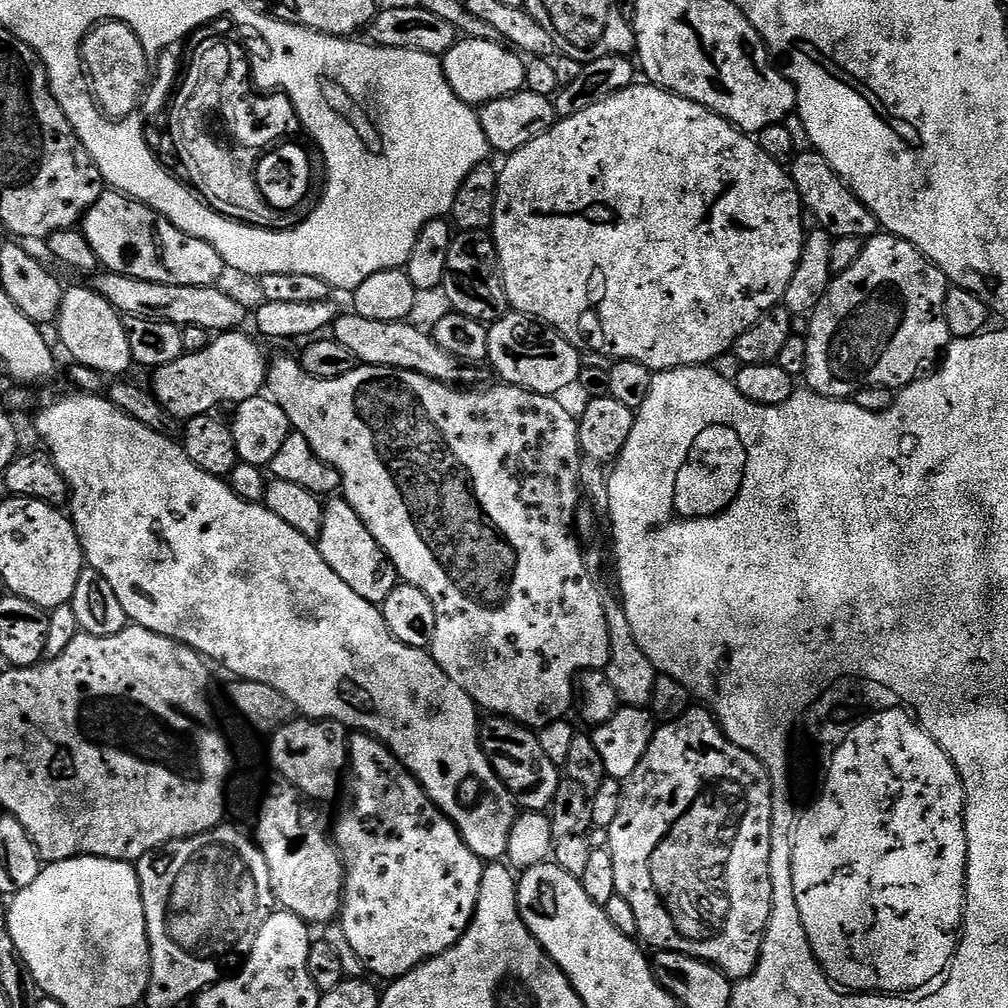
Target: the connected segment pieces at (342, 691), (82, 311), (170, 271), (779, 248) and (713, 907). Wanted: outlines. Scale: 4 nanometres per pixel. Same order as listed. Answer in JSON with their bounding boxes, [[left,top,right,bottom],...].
[[36,392,518,862],[58,287,134,378],[82,190,226,288],[490,83,806,374],[607,706,774,982]]

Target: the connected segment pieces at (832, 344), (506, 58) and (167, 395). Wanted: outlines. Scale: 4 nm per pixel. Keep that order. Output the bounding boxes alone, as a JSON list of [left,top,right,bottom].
[[803,234,953,400],[442,39,525,106],[151,331,270,422]]

